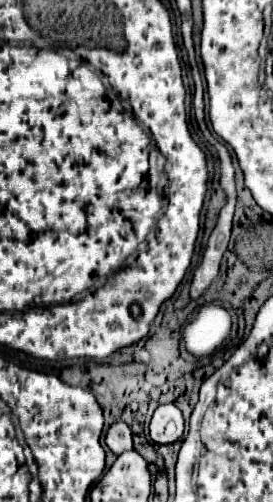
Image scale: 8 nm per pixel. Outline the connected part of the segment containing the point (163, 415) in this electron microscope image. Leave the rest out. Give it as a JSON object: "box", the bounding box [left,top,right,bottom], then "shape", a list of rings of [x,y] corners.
{"box":[149,403,183,445],"shape":[[[173,403],[159,405],[153,413],[149,429],[151,429],[151,439],[155,443],[159,445],[175,443],[183,435],[183,415]]]}

